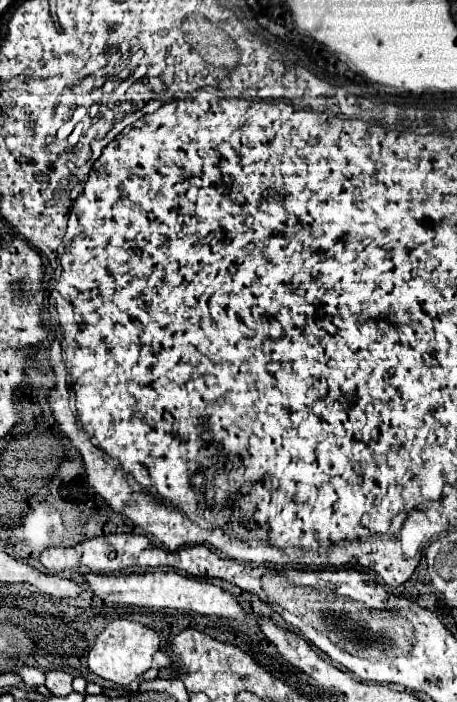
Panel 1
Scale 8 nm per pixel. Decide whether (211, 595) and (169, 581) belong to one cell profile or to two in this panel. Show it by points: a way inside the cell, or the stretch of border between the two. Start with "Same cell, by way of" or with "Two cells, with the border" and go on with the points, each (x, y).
Same cell, by way of (189, 591)

